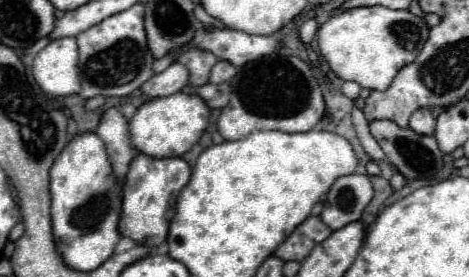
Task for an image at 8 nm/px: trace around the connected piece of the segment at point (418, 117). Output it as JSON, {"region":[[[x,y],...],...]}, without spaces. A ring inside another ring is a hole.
{"region":[[[418,109],[410,117],[410,129],[420,133],[420,135],[432,135],[434,133],[434,123],[436,123],[436,119],[432,117],[430,109]]]}

